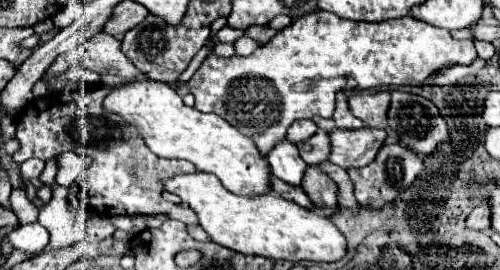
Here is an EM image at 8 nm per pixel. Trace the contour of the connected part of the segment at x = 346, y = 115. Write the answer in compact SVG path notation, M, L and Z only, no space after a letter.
M340 91L336 95L336 111L332 119L322 119L322 117L314 117L314 123L324 129L324 131L336 131L336 129L360 129L364 127L364 123L352 115L352 111L348 109L348 93Z

